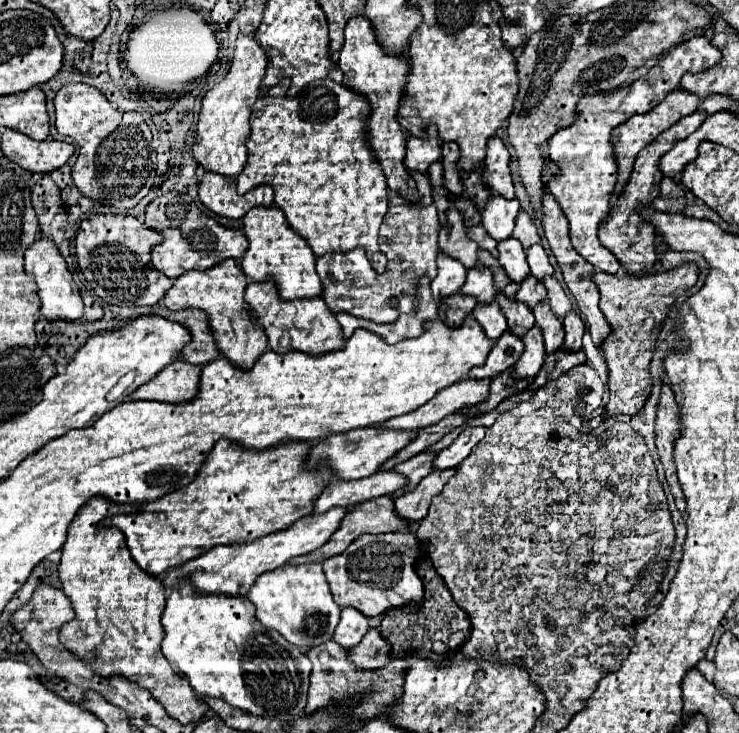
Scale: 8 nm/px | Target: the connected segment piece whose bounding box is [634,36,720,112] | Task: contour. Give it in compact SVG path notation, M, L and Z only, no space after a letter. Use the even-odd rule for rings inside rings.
M694 36L682 44L678 44L676 48L672 48L660 62L658 66L654 66L646 76L642 76L640 80L636 80L634 84L636 86L648 86L648 112L654 110L664 98L668 92L676 90L678 84L680 84L680 78L692 70L692 74L698 74L698 72L704 72L708 68L714 68L716 64L720 62L720 50L716 50L716 46L710 44L710 40L706 40L704 36Z

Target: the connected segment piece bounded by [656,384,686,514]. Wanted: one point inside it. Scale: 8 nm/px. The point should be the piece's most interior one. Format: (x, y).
(668, 420)

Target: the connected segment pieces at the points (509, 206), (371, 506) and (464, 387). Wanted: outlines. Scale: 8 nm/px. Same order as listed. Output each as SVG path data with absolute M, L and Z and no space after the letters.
M492 194L482 212L482 226L494 240L506 240L514 230L520 202L516 198L506 200L500 194Z
M382 496L382 498L376 498L376 500L372 500L372 502L364 502L364 504L356 506L356 508L352 508L352 510L346 514L346 518L342 520L340 528L330 536L330 540L328 540L322 548L314 550L312 554L306 554L304 558L296 558L294 562L298 562L298 560L300 560L300 562L324 562L324 560L336 556L336 554L342 554L342 552L350 546L350 542L354 542L360 534L402 532L402 530L406 530L408 526L410 526L410 522L404 520L404 518L400 518L400 516L396 514L396 510L394 510L394 500L392 500L390 496Z
M468 378L468 382L458 382L456 386L450 386L448 390L442 390L428 402L428 406L420 406L420 410L412 410L412 414L402 414L400 418L392 418L382 424L382 428L394 428L394 430L420 430L426 426L432 426L440 422L444 416L456 414L458 410L476 406L488 398L488 386L490 378L474 380Z

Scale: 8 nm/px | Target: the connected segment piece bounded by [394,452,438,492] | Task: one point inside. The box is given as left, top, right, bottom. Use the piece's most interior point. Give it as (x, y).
(415, 469)

